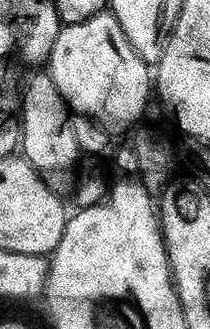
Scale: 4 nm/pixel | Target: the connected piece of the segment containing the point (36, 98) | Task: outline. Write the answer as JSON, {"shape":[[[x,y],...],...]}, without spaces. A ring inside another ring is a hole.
{"shape":[[[47,70],[33,71],[36,72],[24,83],[24,96],[20,99],[18,110],[22,154],[50,190],[61,197],[68,197],[76,190],[78,164],[82,159],[78,141],[74,141],[72,115]]]}

